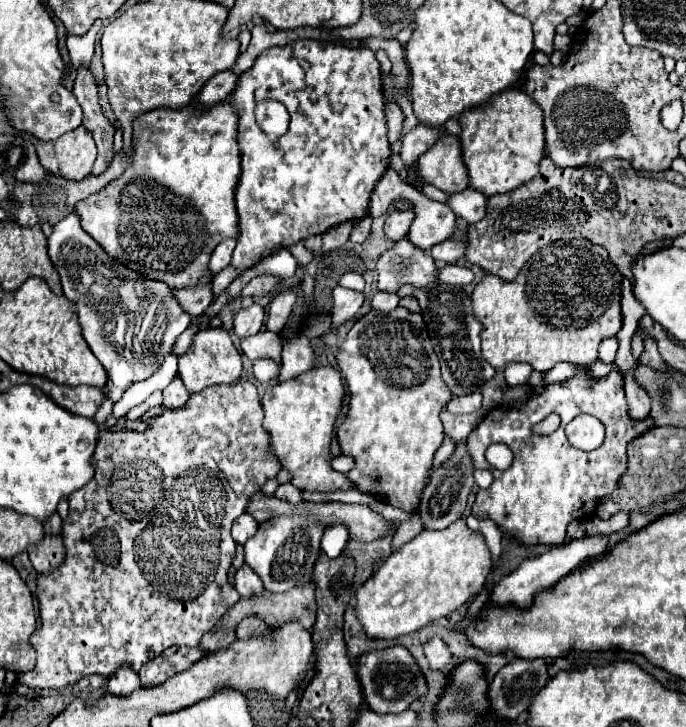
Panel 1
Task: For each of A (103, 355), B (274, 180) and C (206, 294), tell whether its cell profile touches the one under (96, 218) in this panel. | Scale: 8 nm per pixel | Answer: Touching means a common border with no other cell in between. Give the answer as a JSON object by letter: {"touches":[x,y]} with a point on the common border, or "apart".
{"A":{"touches":[118,259]},"B":{"touches":[240,165]},"C":{"touches":[187,286]}}

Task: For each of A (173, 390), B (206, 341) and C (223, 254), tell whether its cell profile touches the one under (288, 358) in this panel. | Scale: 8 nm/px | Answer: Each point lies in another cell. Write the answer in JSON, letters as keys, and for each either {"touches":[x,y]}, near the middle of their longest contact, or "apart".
{"A":"apart","B":"apart","C":"apart"}

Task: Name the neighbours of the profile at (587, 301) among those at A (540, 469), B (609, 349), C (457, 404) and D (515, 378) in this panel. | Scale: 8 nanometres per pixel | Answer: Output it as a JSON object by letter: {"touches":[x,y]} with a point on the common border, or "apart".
{"A":{"touches":[494,407]},"B":{"touches":[602,341]},"C":{"touches":[482,400]},"D":{"touches":[515,362]}}

